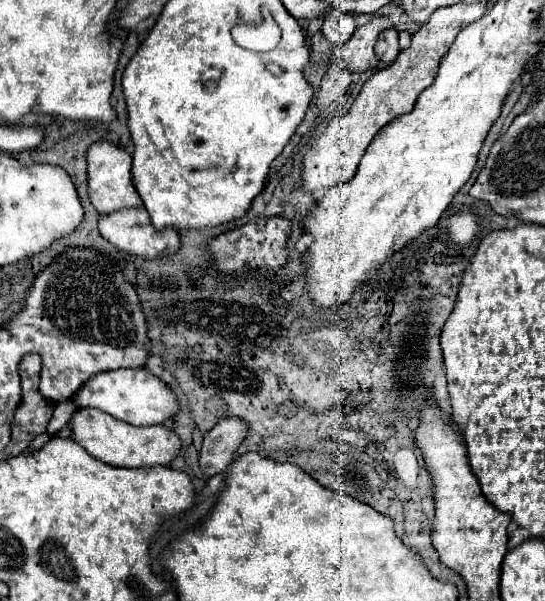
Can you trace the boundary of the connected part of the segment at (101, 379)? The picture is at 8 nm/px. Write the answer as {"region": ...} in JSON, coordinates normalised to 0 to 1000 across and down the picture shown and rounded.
{"region":[[[215,614],[200,621],[171,624],[145,651],[134,657],[134,674],[141,677],[174,677],[189,687],[200,687],[211,697],[244,704],[244,707],[292,707],[303,697],[314,697],[325,687],[325,664],[310,644],[273,621],[270,614]]]}

